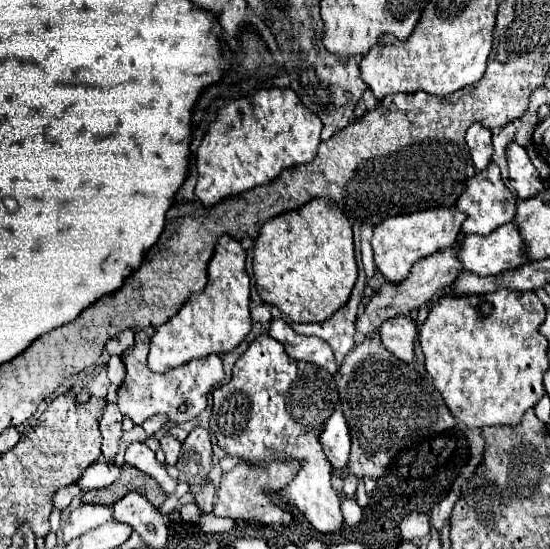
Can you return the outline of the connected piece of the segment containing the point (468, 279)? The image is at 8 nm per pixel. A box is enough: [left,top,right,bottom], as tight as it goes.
[453,272,509,294]

